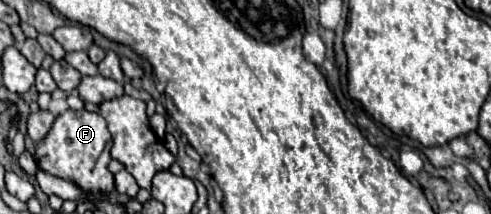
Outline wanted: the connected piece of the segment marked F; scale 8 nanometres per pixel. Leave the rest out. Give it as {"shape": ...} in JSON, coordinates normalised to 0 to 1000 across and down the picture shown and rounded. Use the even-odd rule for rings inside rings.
{"shape":[[[136,514],[124,542],[116,542],[96,636],[75,673],[71,757],[84,794],[96,794],[116,832],[145,841],[185,907],[226,907],[234,897],[234,850],[230,850],[230,813],[218,785],[222,757],[214,757],[214,776],[206,785],[193,785],[189,766],[198,757],[198,738],[206,729],[206,701],[218,682],[222,654],[226,654],[226,626],[218,607],[218,570],[210,542],[177,514],[161,514],[161,523]],[[173,832],[181,832],[181,850],[173,850]]]}

